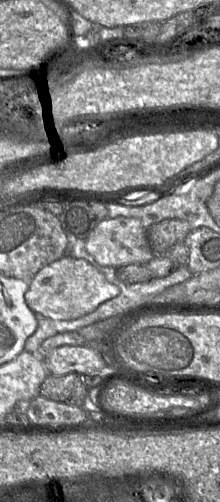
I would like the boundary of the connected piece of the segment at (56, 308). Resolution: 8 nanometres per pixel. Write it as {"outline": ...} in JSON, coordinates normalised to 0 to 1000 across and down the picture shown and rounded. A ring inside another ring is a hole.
{"outline":[[[300,506],[195,532],[145,554],[109,596],[155,624],[182,624],[236,637],[332,637],[423,622],[455,606],[541,584],[541,572],[495,564],[405,522]]]}

